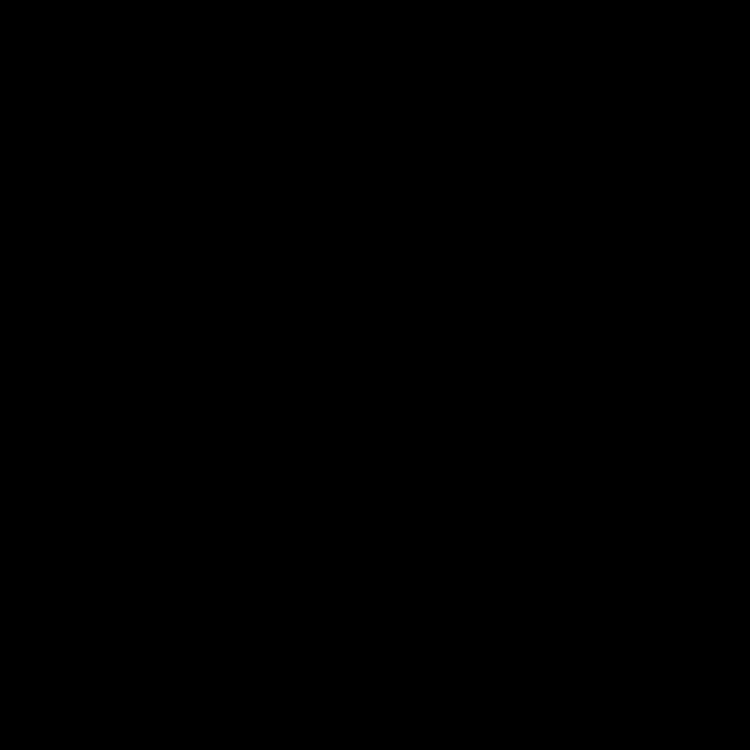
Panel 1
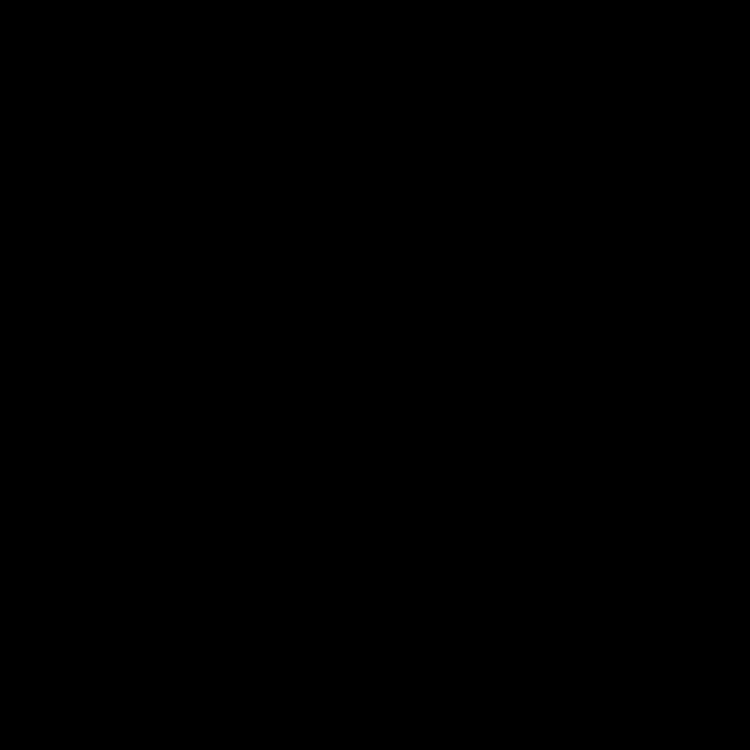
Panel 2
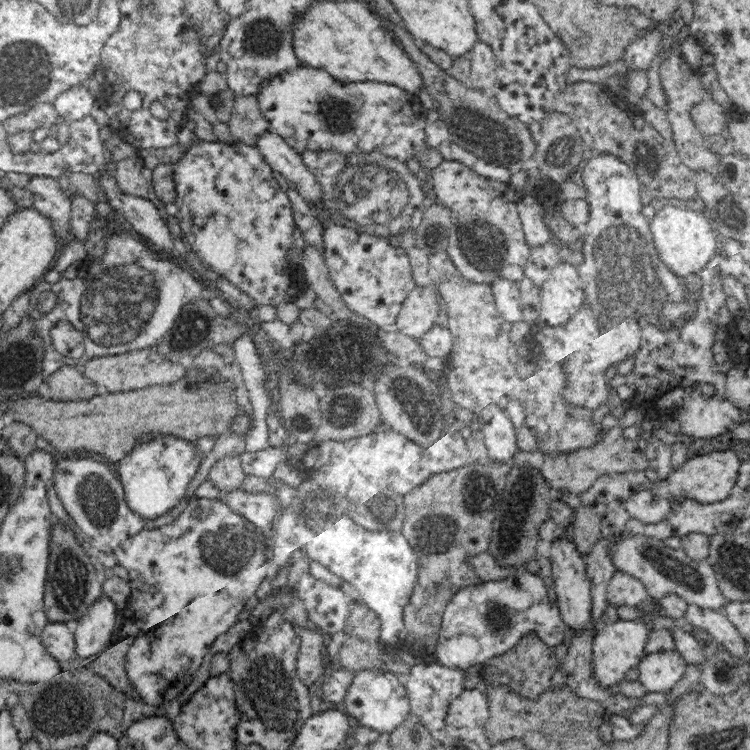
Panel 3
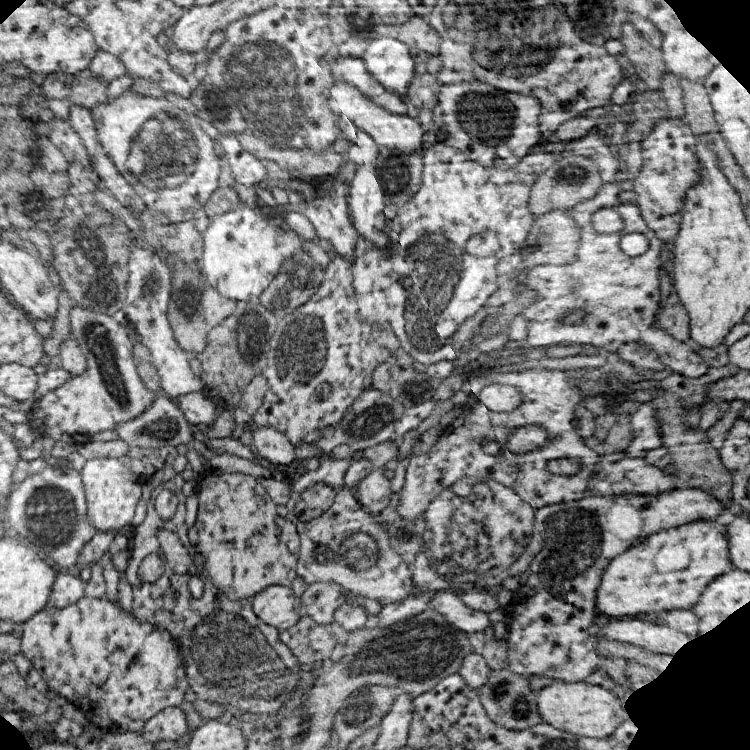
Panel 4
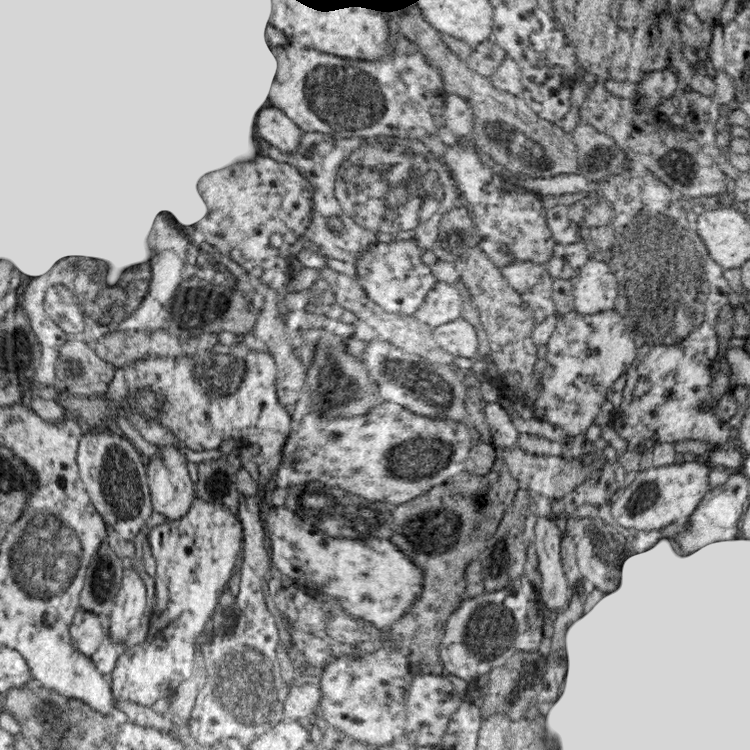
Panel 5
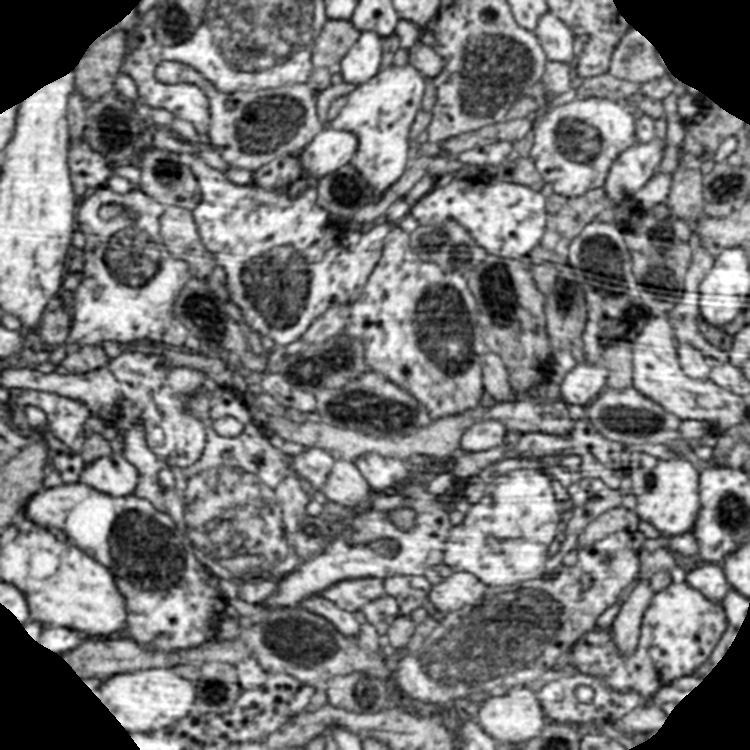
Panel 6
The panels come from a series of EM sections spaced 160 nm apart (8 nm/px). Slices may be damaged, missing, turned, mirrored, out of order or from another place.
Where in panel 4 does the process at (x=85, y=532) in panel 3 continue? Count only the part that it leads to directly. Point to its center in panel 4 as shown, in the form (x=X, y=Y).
(x=495, y=128)

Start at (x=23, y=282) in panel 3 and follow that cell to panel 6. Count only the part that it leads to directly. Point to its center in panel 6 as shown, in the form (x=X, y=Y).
(x=25, y=247)

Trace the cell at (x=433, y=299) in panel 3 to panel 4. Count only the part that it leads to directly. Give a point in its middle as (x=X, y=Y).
(x=373, y=492)

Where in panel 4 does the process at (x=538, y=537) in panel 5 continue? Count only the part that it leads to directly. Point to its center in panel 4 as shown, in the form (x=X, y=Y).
(x=195, y=407)

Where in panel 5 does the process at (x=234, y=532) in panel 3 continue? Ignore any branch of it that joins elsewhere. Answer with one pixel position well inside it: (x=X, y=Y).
(x=192, y=563)

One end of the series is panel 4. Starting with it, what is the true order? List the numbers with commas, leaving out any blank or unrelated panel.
4, 6, 5, 3

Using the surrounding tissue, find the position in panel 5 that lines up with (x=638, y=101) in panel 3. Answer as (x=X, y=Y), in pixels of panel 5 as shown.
(x=669, y=115)

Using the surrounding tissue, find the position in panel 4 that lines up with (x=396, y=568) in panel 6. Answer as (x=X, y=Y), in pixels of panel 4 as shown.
(x=329, y=575)

